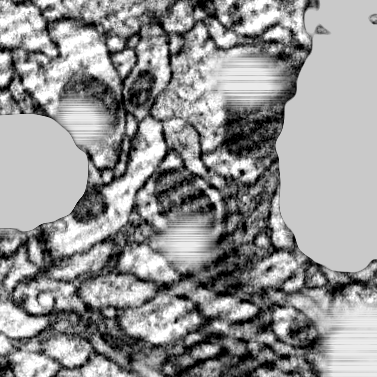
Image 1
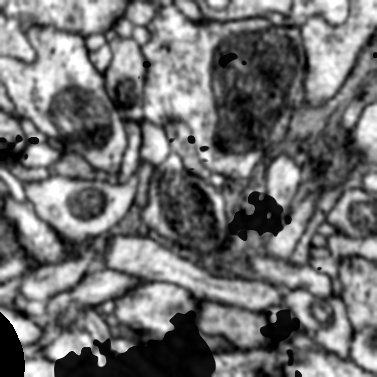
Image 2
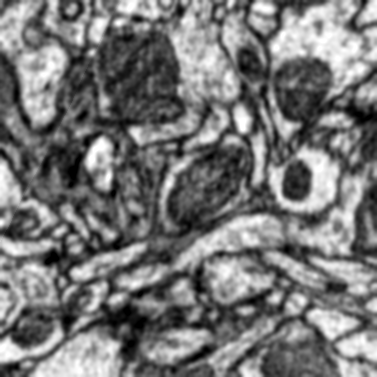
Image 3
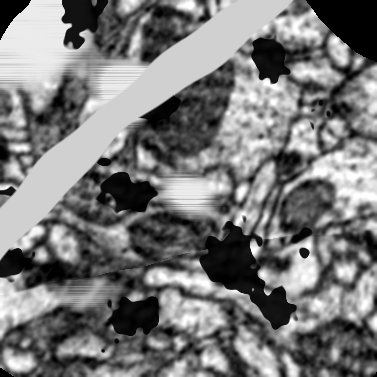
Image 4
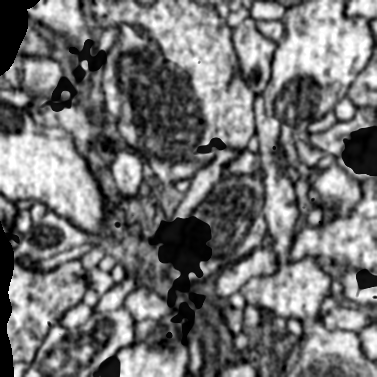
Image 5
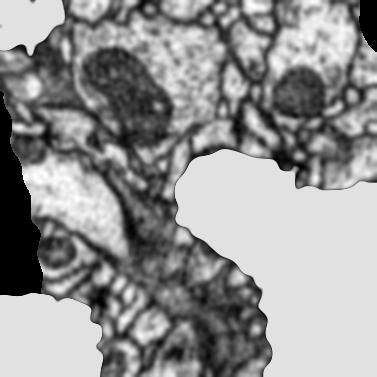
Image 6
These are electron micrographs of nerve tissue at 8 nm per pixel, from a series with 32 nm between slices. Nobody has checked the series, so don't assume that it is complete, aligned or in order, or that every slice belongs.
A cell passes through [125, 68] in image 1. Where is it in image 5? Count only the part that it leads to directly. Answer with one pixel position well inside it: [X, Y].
[272, 30]

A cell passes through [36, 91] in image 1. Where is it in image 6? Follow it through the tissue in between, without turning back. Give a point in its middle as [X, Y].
[315, 38]

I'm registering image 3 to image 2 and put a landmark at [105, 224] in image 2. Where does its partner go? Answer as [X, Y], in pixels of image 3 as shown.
[281, 204]

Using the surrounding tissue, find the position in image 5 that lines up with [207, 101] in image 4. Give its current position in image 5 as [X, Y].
[178, 98]

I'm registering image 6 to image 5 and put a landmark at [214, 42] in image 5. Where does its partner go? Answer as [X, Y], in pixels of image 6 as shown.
[201, 48]

